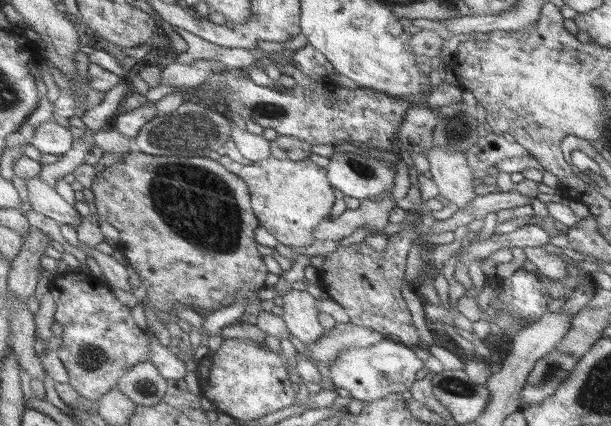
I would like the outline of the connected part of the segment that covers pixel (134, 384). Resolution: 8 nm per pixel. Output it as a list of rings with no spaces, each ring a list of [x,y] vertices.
[[[147,361],[128,370],[120,378],[116,388],[138,406],[155,406],[161,403],[167,394],[168,381],[151,361]]]

